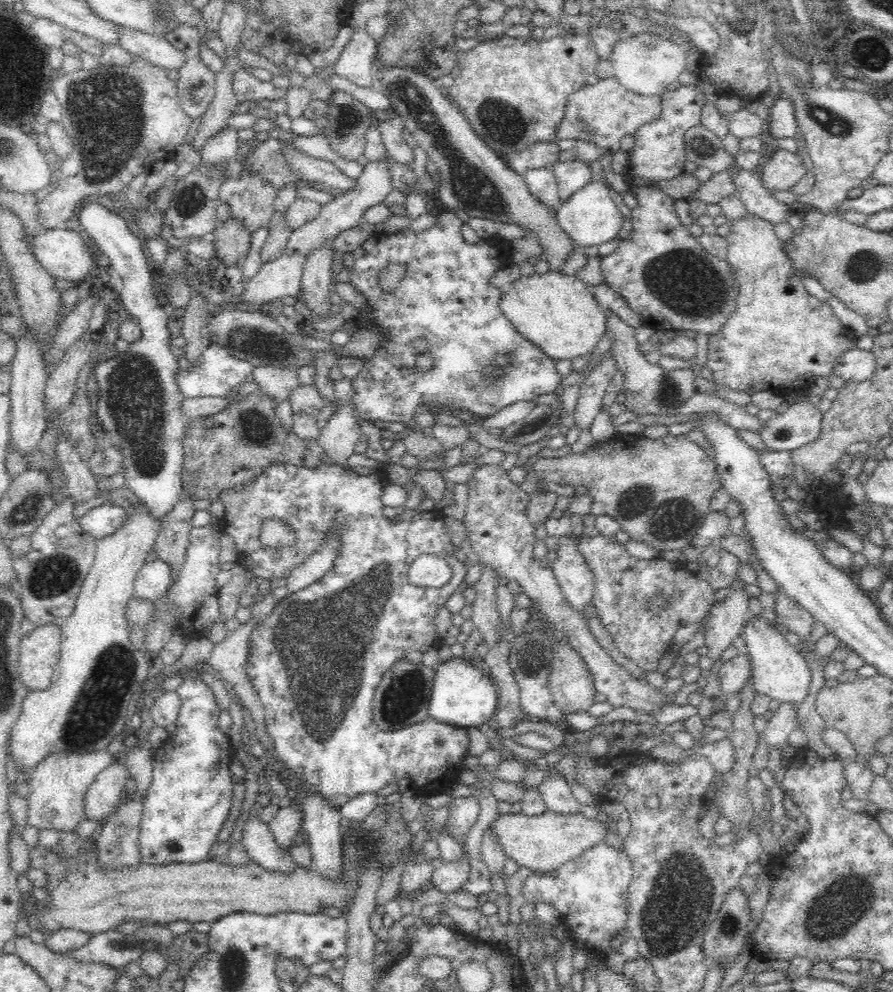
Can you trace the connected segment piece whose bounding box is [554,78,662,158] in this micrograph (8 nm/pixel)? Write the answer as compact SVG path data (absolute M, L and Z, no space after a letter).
M618 78L600 80L596 86L586 86L582 92L574 92L566 104L564 118L558 126L556 140L586 140L604 150L612 158L620 150L620 140L624 136L634 136L638 128L658 120L662 114L662 96L638 96L626 90Z

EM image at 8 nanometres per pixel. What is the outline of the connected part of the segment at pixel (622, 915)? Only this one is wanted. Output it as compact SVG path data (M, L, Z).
M598 842L588 852L562 864L556 878L532 874L522 888L526 904L552 904L560 912L560 924L570 930L570 938L580 948L586 948L590 956L608 956L610 950L618 950L624 942L628 920L628 892L634 872L628 854L614 850L606 842Z

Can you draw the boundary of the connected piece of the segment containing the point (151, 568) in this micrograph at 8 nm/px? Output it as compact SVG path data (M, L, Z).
M164 560L148 562L134 580L134 598L158 600L172 586L172 568Z

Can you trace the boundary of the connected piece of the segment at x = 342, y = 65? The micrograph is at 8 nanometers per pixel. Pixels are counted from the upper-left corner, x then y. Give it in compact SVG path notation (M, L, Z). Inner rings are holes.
M350 30L350 40L346 48L340 52L338 60L332 64L336 76L360 86L360 88L378 88L380 70L374 62L376 56L376 40L368 34L368 30Z

